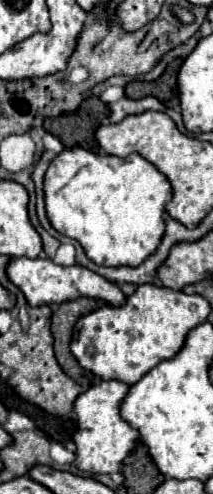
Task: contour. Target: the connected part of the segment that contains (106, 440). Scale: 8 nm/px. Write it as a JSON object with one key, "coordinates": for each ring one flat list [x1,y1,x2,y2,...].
{"coordinates":[[103,381,101,385,93,385,87,393,79,395,75,401,77,415,77,431,73,441,77,445,75,465,87,473,121,473,127,455,133,453,139,443,139,431,135,431,121,417,121,403,129,391,129,385,121,381]]}

